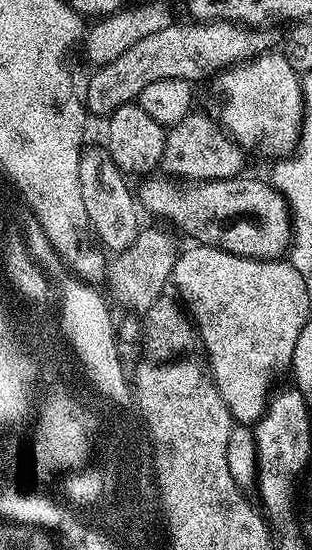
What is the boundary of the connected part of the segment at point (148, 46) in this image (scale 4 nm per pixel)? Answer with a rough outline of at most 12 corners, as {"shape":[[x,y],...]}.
{"shape":[[174,23],[83,85],[101,119],[159,79],[198,83],[278,44],[269,27]]}

